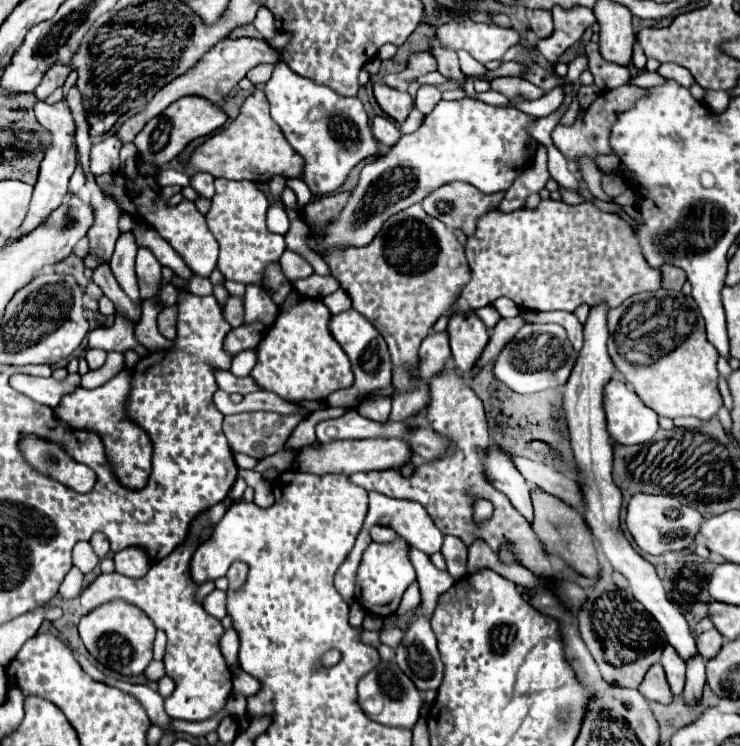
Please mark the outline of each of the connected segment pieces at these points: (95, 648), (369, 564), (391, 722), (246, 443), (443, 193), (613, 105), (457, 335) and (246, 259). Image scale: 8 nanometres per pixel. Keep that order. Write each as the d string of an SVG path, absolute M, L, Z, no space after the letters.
M112 601L104 607L98 607L96 611L84 615L78 623L80 637L88 649L88 653L102 663L104 667L124 675L134 677L148 667L152 661L152 641L154 641L154 623L140 611L138 607L122 601Z
M396 539L392 545L372 541L364 551L358 567L356 599L368 613L388 617L398 609L406 587L414 579L416 579L416 573L412 563L408 561L408 543L404 539Z
M382 661L374 671L370 671L358 683L358 703L362 711L376 723L382 723L388 727L412 729L420 717L422 693L416 689L410 677L400 671L400 667L394 661Z
M256 411L256 413L238 413L238 415L228 415L224 417L224 435L236 453L244 453L254 459L262 459L266 455L272 455L280 449L286 447L288 437L296 429L296 425L302 421L302 415L278 415L278 413L266 413L266 411Z
M448 183L424 197L422 207L428 215L470 237L476 231L478 217L498 209L502 199L504 193L484 195L470 183Z
M626 83L622 87L616 87L616 89L606 89L602 91L590 107L586 109L578 109L578 115L576 115L576 121L572 125L562 125L558 123L552 131L552 141L554 145L558 147L558 151L566 157L568 163L572 163L572 167L576 171L580 171L580 159L582 157L588 157L588 159L596 159L600 155L610 155L614 153L612 147L610 147L610 131L612 131L612 125L618 121L618 115L632 109L636 105L638 99L646 97L648 95L648 89L644 87L638 87L638 85L632 85L632 83Z
M456 311L448 321L448 337L456 367L462 373L472 373L482 351L488 345L486 325L474 315L474 311Z
M216 179L216 193L212 197L210 211L206 213L206 225L220 245L218 269L224 279L262 287L266 267L270 263L278 263L286 251L284 237L266 229L266 209L268 199L256 183Z

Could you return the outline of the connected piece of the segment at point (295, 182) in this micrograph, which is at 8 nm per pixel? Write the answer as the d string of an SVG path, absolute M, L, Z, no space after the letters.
M288 179L286 187L290 187L296 193L298 207L304 207L304 203L308 203L308 185L302 179Z

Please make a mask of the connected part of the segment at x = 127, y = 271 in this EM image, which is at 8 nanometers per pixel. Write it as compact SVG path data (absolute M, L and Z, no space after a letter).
M132 231L128 233L120 233L116 247L114 247L114 255L110 259L110 267L112 273L116 273L116 281L120 283L122 291L136 303L142 303L140 291L138 291L138 277L134 271L134 257L136 257L138 245L136 245L136 237Z

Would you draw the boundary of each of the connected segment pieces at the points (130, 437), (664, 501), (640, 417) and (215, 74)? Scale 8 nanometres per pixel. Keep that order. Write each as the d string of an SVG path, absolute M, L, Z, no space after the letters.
M122 369L116 377L112 377L102 387L96 389L76 387L72 393L64 395L58 407L54 407L54 415L56 421L66 429L84 429L84 431L98 433L118 481L126 487L140 489L148 481L152 441L148 433L128 417L126 405L128 405L130 391L132 391L132 375L128 369Z
M636 493L630 499L628 513L626 513L628 531L632 533L638 547L650 555L662 555L666 551L680 551L680 549L690 547L700 531L702 521L704 521L704 517L696 509L682 505L678 499L674 499L670 495Z
M610 379L604 389L604 411L612 441L636 445L648 441L658 431L658 415L646 407L630 385Z
M228 35L228 37L220 39L210 51L206 51L204 57L200 61L196 61L186 73L182 73L174 81L170 81L168 85L158 89L156 95L146 105L146 109L132 115L126 123L122 123L122 127L118 129L116 135L122 141L132 141L134 135L138 135L138 131L142 131L142 127L148 123L148 119L152 119L154 115L160 115L160 111L164 111L164 107L168 107L168 103L174 103L176 99L180 99L180 95L192 95L192 93L194 95L204 95L208 101L220 103L244 79L248 69L252 69L260 63L276 63L280 57L282 57L282 49L276 49L276 47L268 45L266 39L252 39L252 37L234 39L232 35Z

